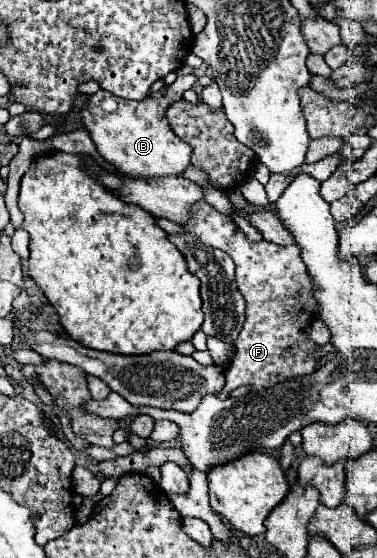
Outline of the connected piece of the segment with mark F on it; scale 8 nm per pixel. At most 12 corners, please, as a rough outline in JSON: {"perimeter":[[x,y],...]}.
{"perimeter":[[199,204],[183,226],[225,250],[247,320],[225,400],[311,374],[315,316],[299,248],[251,244]]}

